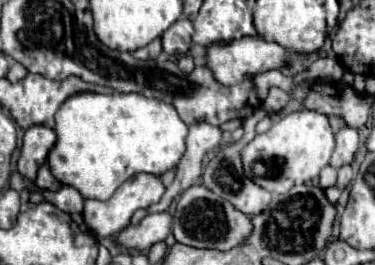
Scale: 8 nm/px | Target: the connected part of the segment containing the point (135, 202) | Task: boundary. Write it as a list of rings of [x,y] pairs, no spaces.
[[[139,173],[131,179],[127,179],[111,199],[107,201],[91,201],[87,199],[85,201],[85,207],[83,207],[83,221],[87,223],[87,227],[91,227],[95,231],[97,237],[113,237],[115,233],[119,233],[121,229],[125,229],[133,217],[133,213],[137,209],[149,209],[151,205],[159,203],[161,197],[165,193],[165,187],[161,183],[159,177],[155,175],[149,175],[149,173]]]

